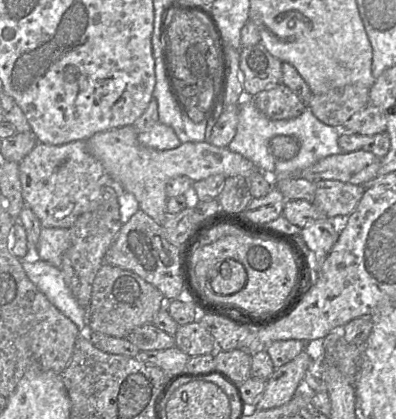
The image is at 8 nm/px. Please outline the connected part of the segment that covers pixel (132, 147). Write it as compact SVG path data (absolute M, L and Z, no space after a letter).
M133 125L123 126L96 133L86 140L86 145L90 153L101 162L109 176L125 191L134 195L139 210L161 225L169 215L173 215L167 212L168 197L165 191L167 183L172 178L186 176L193 182L217 174L248 178L260 171L244 156L210 142L186 142L171 150L146 147L138 141L138 135L133 127Z

